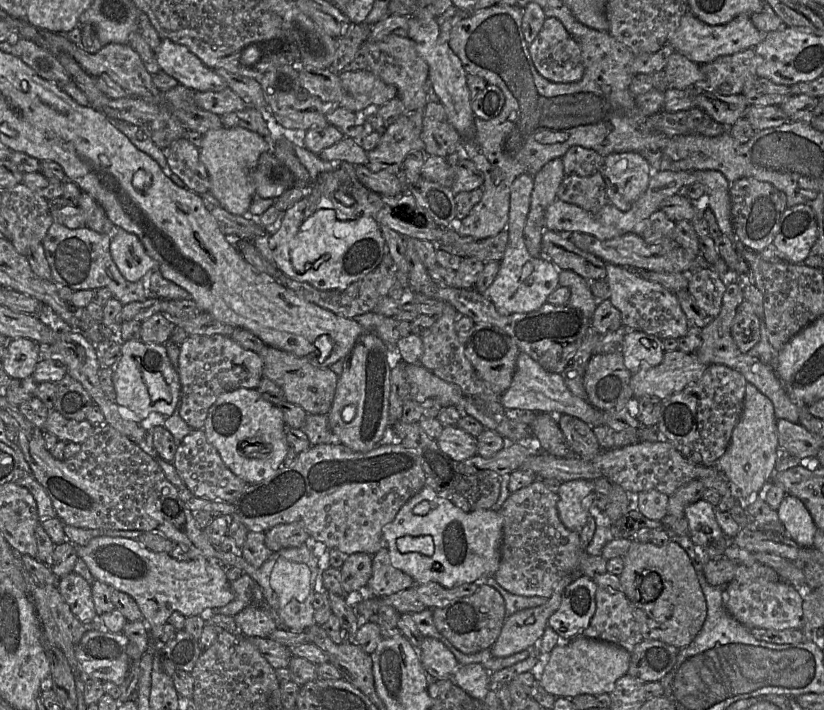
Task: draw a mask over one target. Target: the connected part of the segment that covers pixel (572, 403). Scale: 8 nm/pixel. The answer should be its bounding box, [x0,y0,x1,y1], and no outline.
[500,352,604,428]

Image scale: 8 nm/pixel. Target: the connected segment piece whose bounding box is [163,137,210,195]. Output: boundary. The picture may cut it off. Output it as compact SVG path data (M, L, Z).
M182 137L173 142L170 147L163 150L165 151L169 171L181 180L183 187L199 195L210 191L210 180L207 170L200 160L200 151L198 147Z

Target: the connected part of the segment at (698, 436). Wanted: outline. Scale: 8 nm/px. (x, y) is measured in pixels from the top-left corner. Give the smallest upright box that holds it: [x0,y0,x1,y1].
[657,364,746,466]

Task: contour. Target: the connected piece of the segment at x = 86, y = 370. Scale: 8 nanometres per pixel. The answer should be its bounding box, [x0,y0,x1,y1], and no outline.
[42,328,147,443]

